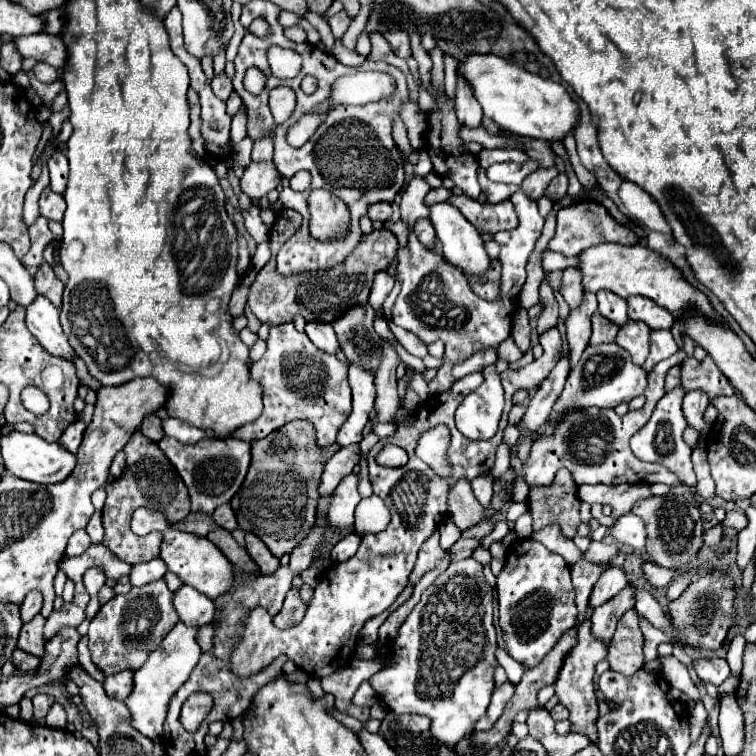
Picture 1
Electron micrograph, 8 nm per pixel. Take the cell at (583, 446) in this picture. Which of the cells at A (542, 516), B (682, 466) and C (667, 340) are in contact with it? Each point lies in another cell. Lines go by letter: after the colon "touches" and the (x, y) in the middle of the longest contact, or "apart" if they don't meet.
A: touches (555, 476)
B: touches (648, 461)
C: touches (661, 360)

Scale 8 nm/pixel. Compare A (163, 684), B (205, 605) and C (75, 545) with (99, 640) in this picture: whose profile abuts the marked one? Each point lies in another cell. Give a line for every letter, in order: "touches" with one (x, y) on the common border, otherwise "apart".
A: touches (156, 647)
B: touches (175, 607)
C: apart

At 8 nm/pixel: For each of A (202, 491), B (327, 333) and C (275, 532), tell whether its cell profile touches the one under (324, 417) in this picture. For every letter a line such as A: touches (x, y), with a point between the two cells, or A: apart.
A: touches (240, 439)
B: touches (317, 346)
C: touches (292, 421)

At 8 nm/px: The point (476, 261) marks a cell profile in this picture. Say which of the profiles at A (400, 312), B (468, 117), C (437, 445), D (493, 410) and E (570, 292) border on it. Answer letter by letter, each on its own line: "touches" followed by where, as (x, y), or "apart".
A: touches (444, 259)
B: apart
C: apart
D: apart
E: apart

